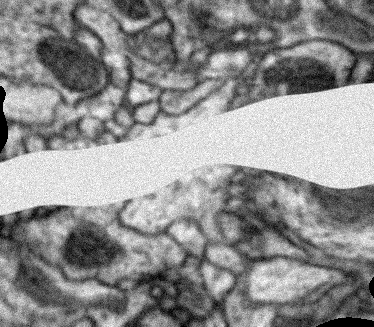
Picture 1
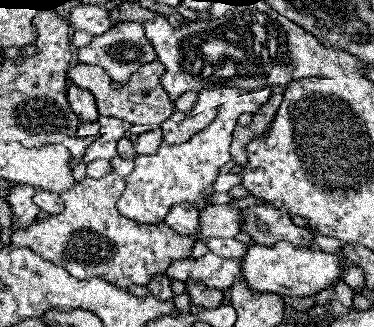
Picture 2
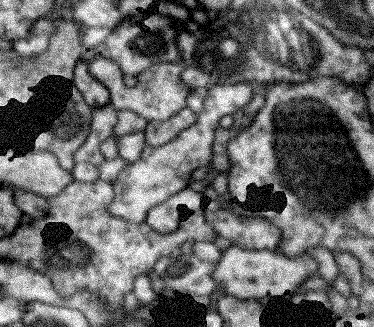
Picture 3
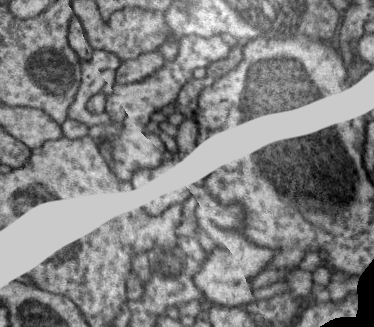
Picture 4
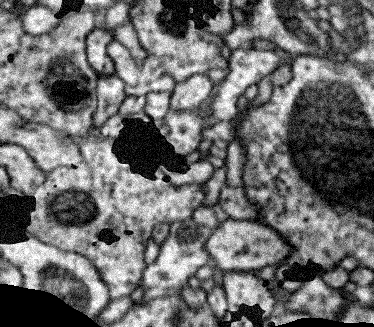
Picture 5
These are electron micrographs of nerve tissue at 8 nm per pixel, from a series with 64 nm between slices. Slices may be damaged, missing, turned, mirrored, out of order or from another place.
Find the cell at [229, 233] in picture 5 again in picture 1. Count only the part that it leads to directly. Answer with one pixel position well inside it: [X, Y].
[286, 278]

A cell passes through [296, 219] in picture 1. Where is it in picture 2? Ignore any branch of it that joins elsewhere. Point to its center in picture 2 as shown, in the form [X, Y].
[325, 159]

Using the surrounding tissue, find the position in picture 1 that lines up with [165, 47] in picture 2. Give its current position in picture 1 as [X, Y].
[177, 8]

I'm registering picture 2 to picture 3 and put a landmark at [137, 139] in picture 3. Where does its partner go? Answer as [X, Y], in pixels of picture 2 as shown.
[152, 135]

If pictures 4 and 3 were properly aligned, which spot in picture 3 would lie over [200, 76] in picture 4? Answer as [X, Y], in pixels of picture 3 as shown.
[225, 125]

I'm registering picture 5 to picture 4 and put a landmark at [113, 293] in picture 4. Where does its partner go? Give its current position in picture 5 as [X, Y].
[131, 257]

